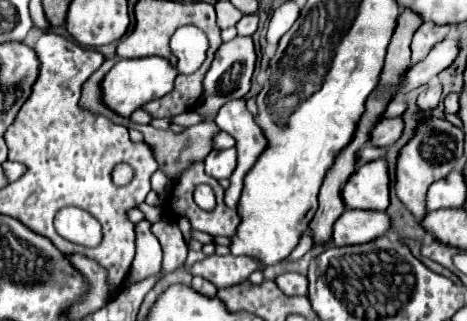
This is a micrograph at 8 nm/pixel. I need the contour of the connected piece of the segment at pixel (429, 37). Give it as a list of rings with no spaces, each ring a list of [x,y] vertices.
[[[424,22],[412,38],[412,62],[424,60],[424,56],[432,50],[432,46],[444,40],[446,34],[448,34],[448,26],[436,26],[432,22]]]

